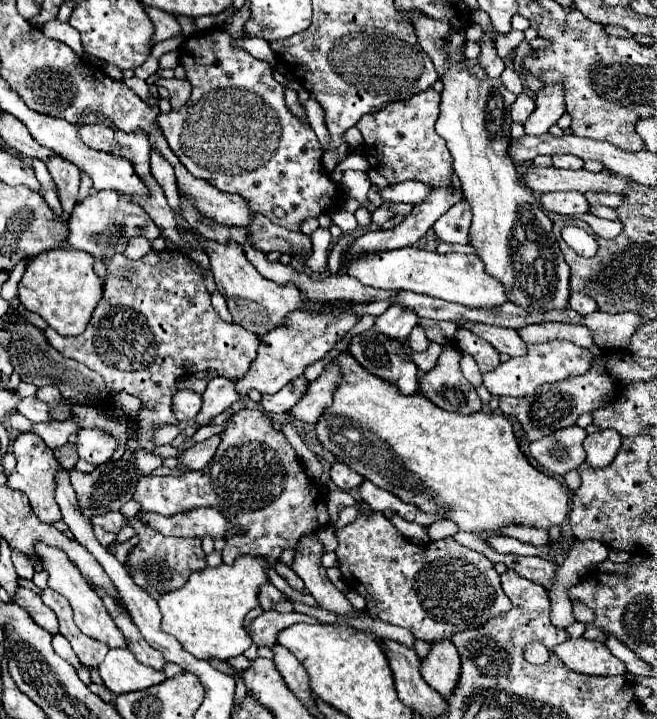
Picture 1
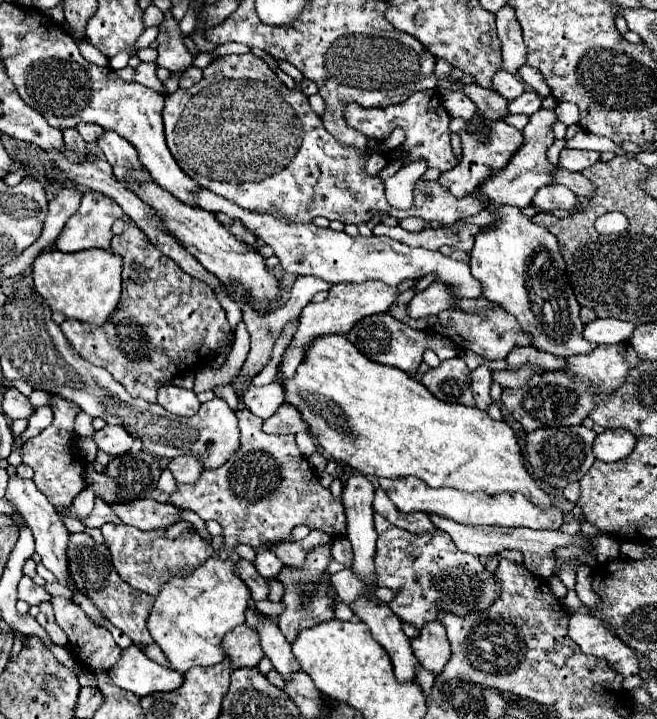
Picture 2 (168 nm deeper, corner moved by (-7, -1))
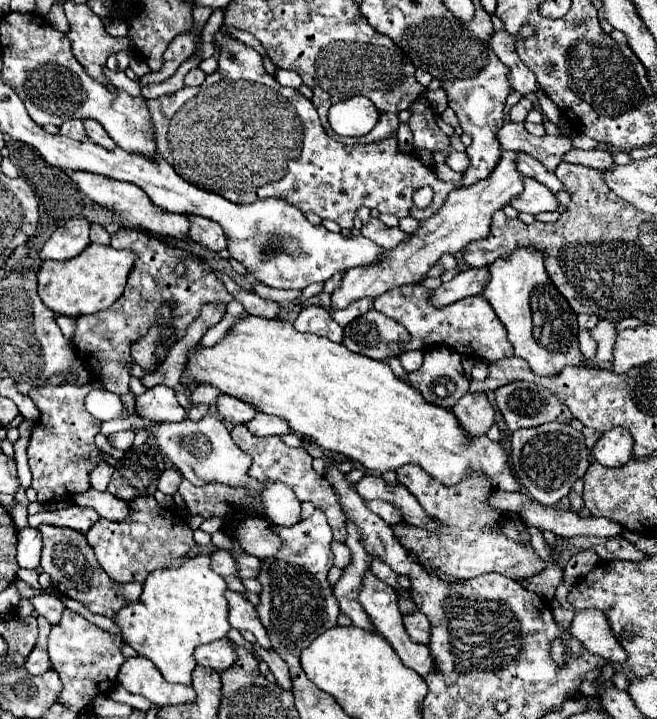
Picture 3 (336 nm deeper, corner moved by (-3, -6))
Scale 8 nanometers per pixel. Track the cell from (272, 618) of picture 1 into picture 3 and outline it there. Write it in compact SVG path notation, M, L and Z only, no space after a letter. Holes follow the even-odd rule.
M221 638L211 644L195 648L197 666L213 668L219 672L219 670L227 670L235 660L237 660L237 654L235 654L235 648L231 646L229 638Z

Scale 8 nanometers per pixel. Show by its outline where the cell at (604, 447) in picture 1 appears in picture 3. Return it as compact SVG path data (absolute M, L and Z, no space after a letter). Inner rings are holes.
M625 428L605 432L593 446L593 456L601 466L619 468L633 458L633 438Z

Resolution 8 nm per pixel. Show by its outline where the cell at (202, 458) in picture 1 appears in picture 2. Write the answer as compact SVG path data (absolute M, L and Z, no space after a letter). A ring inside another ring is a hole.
M183 455L183 457L171 459L169 469L171 469L177 483L191 483L191 481L197 481L201 477L203 463L197 457Z

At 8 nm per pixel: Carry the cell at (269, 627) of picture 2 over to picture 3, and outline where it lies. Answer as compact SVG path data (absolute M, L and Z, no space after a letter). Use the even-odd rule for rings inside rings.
M225 590L225 598L229 602L229 624L233 628L239 628L239 630L249 630L255 636L255 642L259 646L271 648L267 632L263 630L263 624L259 622L257 612L247 602L247 598L239 592L233 592L233 590Z

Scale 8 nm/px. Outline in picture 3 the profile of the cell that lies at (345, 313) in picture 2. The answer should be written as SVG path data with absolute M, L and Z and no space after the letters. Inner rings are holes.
M503 152L501 162L497 164L497 168L491 172L489 178L479 180L477 184L473 184L469 188L453 190L447 196L445 204L441 206L439 214L435 214L419 224L419 228L411 236L411 242L403 242L403 246L397 246L395 250L387 250L387 256L389 256L387 260L377 262L375 266L355 266L355 268L347 270L339 290L335 290L331 294L333 308L345 308L349 302L359 300L363 296L377 298L395 286L415 284L427 274L427 270L443 254L457 254L467 246L467 242L485 238L489 234L493 212L507 206L509 200L515 198L523 190L525 176L521 172L517 172L515 158L517 158L517 152Z

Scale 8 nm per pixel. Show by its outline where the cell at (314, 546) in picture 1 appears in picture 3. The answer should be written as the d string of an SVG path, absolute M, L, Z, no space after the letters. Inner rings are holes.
M249 518L247 522L243 522L243 526L239 526L237 544L243 552L263 560L277 554L281 540L275 532L271 532L269 522L265 518Z

